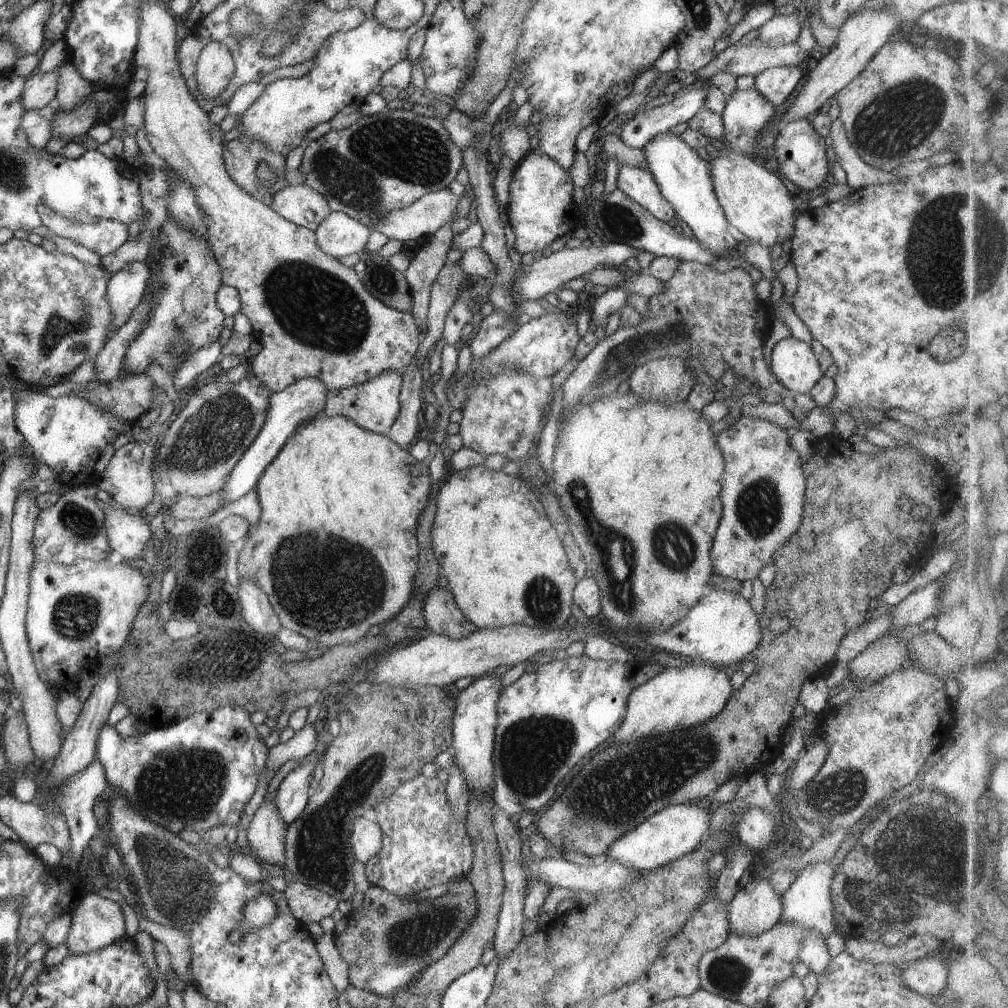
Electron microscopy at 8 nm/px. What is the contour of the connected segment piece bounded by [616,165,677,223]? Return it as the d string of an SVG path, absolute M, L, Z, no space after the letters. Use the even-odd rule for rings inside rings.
M620 166L616 188L634 203L640 204L654 218L664 223L677 221L674 208L662 196L654 176L648 170L634 166Z

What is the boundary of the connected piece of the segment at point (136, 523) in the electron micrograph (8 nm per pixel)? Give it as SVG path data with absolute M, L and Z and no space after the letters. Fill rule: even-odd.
M102 505L104 528L111 551L116 551L124 562L143 565L142 552L150 540L155 540L148 524L140 516L116 506Z

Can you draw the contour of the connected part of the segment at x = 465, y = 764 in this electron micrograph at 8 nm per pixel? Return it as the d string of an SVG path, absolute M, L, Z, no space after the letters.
M501 671L474 678L466 690L459 692L453 715L453 742L451 755L460 768L469 790L482 790L484 794L494 787L494 738L497 726L497 704L504 686Z

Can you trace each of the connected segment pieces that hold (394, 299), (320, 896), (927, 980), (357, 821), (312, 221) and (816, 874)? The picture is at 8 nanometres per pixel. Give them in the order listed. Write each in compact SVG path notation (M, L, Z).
M376 251L365 254L366 272L362 283L374 298L402 313L413 310L410 286L401 271L389 266Z
M289 878L284 894L294 918L306 926L320 923L322 918L332 915L338 908L336 898L292 878Z
M946 950L939 954L928 955L902 968L902 982L912 992L922 996L938 996L947 988L948 966L944 956Z
M372 816L354 818L348 837L355 860L363 864L382 849L382 830Z
M306 184L284 186L274 192L269 207L284 220L312 231L331 214L326 198Z
M831 859L809 864L804 870L801 870L798 878L794 880L794 883L780 898L782 902L780 921L796 922L805 931L814 930L820 932L820 934L824 934L826 939L830 934L842 935L840 926L836 922L836 916L834 916L834 908L832 908L830 896L834 874L836 874L836 870L831 864Z

